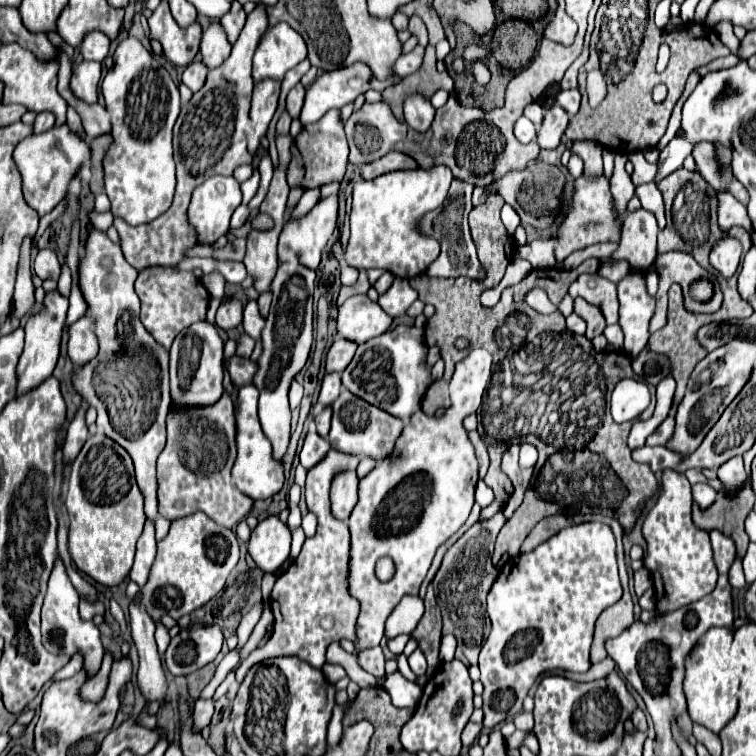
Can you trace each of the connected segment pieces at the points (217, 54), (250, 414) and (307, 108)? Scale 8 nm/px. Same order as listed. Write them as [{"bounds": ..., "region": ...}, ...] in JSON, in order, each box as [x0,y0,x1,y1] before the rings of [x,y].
[{"bounds":[200,23,232,69],"region":[[[212,23],[202,35],[202,43],[200,43],[202,61],[210,69],[218,67],[220,63],[224,63],[228,59],[230,51],[232,51],[232,43],[228,41],[224,27],[220,23]]]},{"bounds":[232,385,284,501],"region":[[[254,385],[240,387],[240,391],[238,391],[238,411],[236,411],[238,457],[236,457],[236,463],[234,463],[234,469],[232,469],[232,477],[234,477],[236,487],[244,495],[252,495],[252,499],[256,499],[256,501],[272,497],[274,493],[278,493],[282,489],[282,483],[284,483],[282,465],[272,459],[270,441],[266,439],[266,435],[260,429],[258,399],[259,391]]]},{"bounds":[300,63,400,125],"region":[[[354,63],[350,67],[344,67],[344,69],[336,69],[336,71],[328,71],[324,75],[320,75],[308,89],[306,89],[306,101],[304,101],[304,107],[302,107],[302,115],[300,115],[300,123],[302,125],[310,125],[310,123],[316,123],[320,121],[330,109],[342,109],[344,105],[352,103],[358,95],[366,93],[368,89],[376,89],[376,91],[382,91],[384,87],[388,85],[394,85],[398,83],[400,79],[396,81],[378,81],[370,67],[364,65],[364,63]]]}]

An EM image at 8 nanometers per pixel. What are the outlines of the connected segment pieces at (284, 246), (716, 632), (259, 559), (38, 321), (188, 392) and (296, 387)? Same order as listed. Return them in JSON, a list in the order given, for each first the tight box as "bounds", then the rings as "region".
[{"bounds":[278,195,338,269],"region":[[[330,195],[326,199],[320,199],[304,217],[290,219],[284,223],[284,229],[280,233],[280,243],[278,243],[278,261],[284,263],[290,259],[290,253],[298,253],[300,263],[306,267],[316,269],[322,257],[322,251],[328,247],[332,233],[336,229],[336,219],[338,219],[338,195]]]},{"bounds":[684,629,744,733],"region":[[[712,629],[688,655],[688,673],[684,679],[684,693],[688,699],[690,719],[698,725],[706,725],[708,729],[716,729],[716,733],[736,715],[738,707],[738,687],[740,675],[744,671],[742,653],[732,651],[732,631],[728,629]]]},{"bounds":[248,515,290,573],"region":[[[268,515],[256,525],[248,541],[248,553],[262,571],[276,573],[290,555],[290,529],[278,515]]]},{"bounds":[16,291,68,397],"region":[[[58,291],[46,293],[44,299],[44,309],[40,313],[30,315],[24,331],[26,331],[26,345],[22,351],[22,357],[18,361],[18,387],[16,387],[16,397],[26,395],[40,383],[44,383],[48,377],[52,377],[52,371],[58,361],[60,353],[60,339],[66,323],[66,311],[68,311],[68,299],[62,297]]]},{"bounds":[170,321,224,405],"region":[[[200,321],[186,327],[176,335],[170,349],[170,389],[172,399],[178,405],[208,405],[220,399],[222,387],[222,357],[224,357],[224,341],[218,335],[216,327]]]},{"bounds":[288,379,302,409],"region":[[[294,379],[292,385],[290,385],[290,393],[288,393],[288,399],[290,399],[290,409],[296,409],[300,405],[300,399],[302,399],[302,385]]]}]

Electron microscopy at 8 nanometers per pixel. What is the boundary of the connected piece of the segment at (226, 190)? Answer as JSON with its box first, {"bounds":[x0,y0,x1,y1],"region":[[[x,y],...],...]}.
{"bounds":[190,177,242,245],"region":[[[210,177],[208,181],[204,181],[196,189],[196,199],[192,201],[192,207],[190,207],[190,223],[198,231],[198,243],[212,245],[212,241],[226,235],[230,227],[230,217],[236,205],[240,205],[240,201],[242,201],[242,193],[234,177]]]}

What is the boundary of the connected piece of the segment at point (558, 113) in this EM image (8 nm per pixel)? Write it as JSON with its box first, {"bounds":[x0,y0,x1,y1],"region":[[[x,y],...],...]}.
{"bounds":[538,105,570,149],"region":[[[554,105],[552,109],[546,111],[542,129],[538,131],[538,145],[542,149],[556,149],[568,125],[570,125],[570,115],[560,105]]]}

